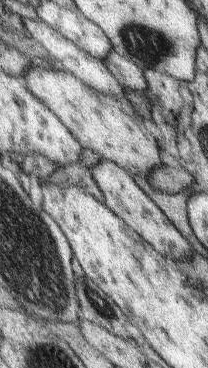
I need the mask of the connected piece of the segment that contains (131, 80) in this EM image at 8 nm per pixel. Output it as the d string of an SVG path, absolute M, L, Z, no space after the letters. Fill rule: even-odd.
M115 51L110 52L104 62L124 88L137 90L144 94L148 93L149 87L146 74L144 74L145 70L140 68L136 62L132 62L130 58L125 58Z

